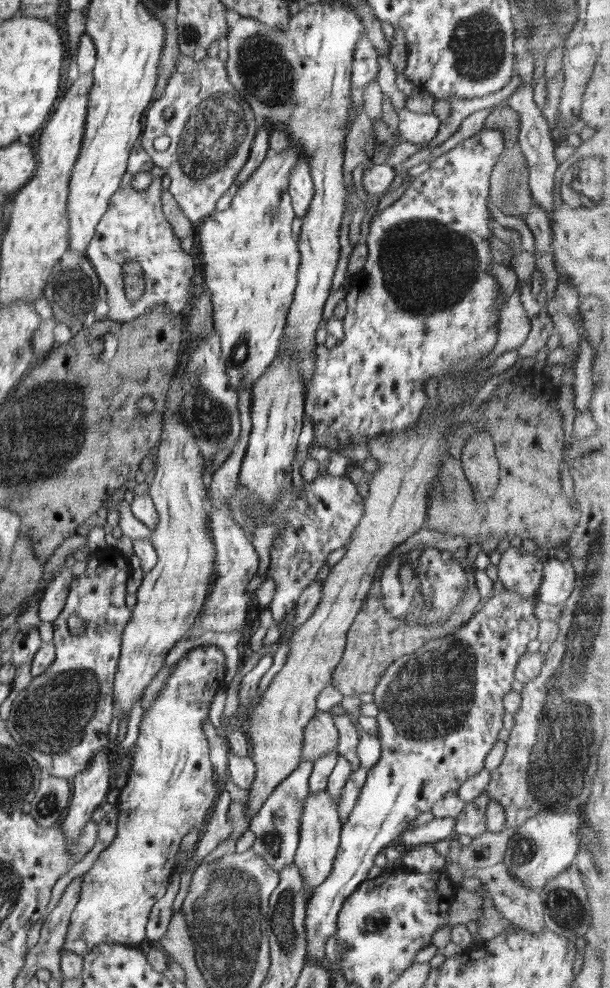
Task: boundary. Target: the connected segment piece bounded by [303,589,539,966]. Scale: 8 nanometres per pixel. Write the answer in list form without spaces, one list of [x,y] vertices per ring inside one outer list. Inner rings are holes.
[[[504,591],[488,601],[483,602],[481,607],[474,613],[472,618],[464,623],[454,634],[446,636],[444,640],[442,638],[434,638],[430,642],[424,642],[422,646],[418,646],[418,650],[415,650],[411,655],[406,654],[402,658],[398,658],[396,662],[392,662],[390,666],[385,670],[380,682],[376,685],[373,692],[373,702],[378,706],[378,730],[381,746],[381,755],[378,762],[374,763],[374,766],[368,769],[367,779],[365,780],[364,787],[357,798],[357,802],[353,812],[350,814],[348,821],[342,826],[340,845],[335,860],[333,861],[332,871],[330,875],[326,877],[326,880],[318,885],[312,893],[312,897],[307,901],[307,907],[305,908],[305,920],[303,928],[306,932],[306,957],[304,961],[308,962],[312,966],[320,966],[321,963],[325,963],[324,946],[326,946],[326,940],[328,936],[337,932],[337,919],[340,913],[341,906],[348,896],[357,890],[358,886],[366,880],[368,872],[374,867],[374,860],[376,856],[382,853],[388,846],[396,844],[402,831],[406,830],[413,824],[416,817],[426,811],[432,811],[436,804],[444,798],[449,798],[454,792],[458,792],[459,787],[468,779],[484,769],[484,760],[486,755],[494,743],[498,740],[498,734],[502,730],[502,716],[504,716],[505,708],[503,706],[504,695],[508,691],[512,690],[512,683],[514,682],[514,669],[516,669],[516,663],[518,659],[526,652],[526,646],[528,642],[532,642],[538,636],[539,620],[534,615],[534,604],[538,595],[534,595],[534,598],[523,598],[518,592]]]

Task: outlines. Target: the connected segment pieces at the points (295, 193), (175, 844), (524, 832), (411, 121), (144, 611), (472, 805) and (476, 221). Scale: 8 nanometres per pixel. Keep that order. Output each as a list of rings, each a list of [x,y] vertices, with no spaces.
[[[300,157],[294,165],[294,170],[290,171],[288,192],[295,215],[304,218],[310,207],[310,201],[314,198],[314,184],[306,157]]]
[[[214,644],[192,648],[176,662],[166,686],[144,712],[139,725],[139,735],[134,744],[134,756],[128,779],[119,786],[115,804],[120,809],[117,831],[113,842],[82,875],[78,902],[69,919],[64,950],[86,956],[90,949],[102,943],[130,945],[142,942],[152,906],[168,890],[170,874],[178,868],[176,854],[182,839],[195,827],[204,830],[212,808],[216,805],[222,788],[217,784],[216,772],[209,753],[208,736],[204,721],[208,719],[214,695],[225,685],[226,654]]]
[[[583,810],[578,812],[540,812],[528,818],[518,828],[507,845],[507,860],[504,860],[512,877],[522,881],[522,885],[540,892],[548,879],[569,868],[579,852],[579,832],[582,826]]]
[[[406,107],[400,109],[399,134],[403,140],[426,148],[428,141],[432,141],[438,134],[441,122],[434,114],[420,114],[412,112]]]
[[[178,370],[171,381],[160,414],[162,430],[156,447],[157,469],[148,492],[159,516],[158,525],[150,535],[158,562],[144,574],[136,605],[124,625],[120,660],[112,689],[113,712],[120,721],[124,720],[124,716],[130,716],[138,698],[162,668],[166,654],[192,628],[207,598],[214,567],[215,544],[212,534],[208,534],[207,486],[202,477],[204,456],[200,455],[196,436],[180,414],[184,390],[183,376],[179,373],[183,375]]]
[[[487,795],[474,798],[463,807],[460,815],[455,818],[455,835],[468,835],[476,838],[486,832],[486,812],[491,801]]]
[[[482,128],[474,135],[458,143],[449,152],[434,159],[430,163],[429,169],[416,176],[397,201],[390,206],[386,206],[386,208],[373,216],[366,238],[368,255],[357,283],[360,292],[360,302],[358,304],[348,304],[348,316],[352,316],[352,318],[343,319],[345,340],[330,350],[320,346],[316,348],[315,368],[311,375],[312,380],[307,384],[304,408],[304,417],[314,423],[314,436],[330,434],[337,438],[340,430],[345,430],[349,436],[360,433],[368,437],[374,437],[378,433],[389,433],[412,427],[420,418],[422,409],[428,402],[428,395],[423,389],[425,381],[433,378],[438,381],[439,385],[440,382],[443,385],[445,374],[449,372],[449,368],[479,361],[480,356],[492,352],[497,343],[498,323],[500,320],[500,311],[497,310],[497,308],[500,308],[497,304],[499,302],[497,294],[499,294],[501,288],[498,280],[488,270],[492,257],[490,241],[492,235],[494,235],[489,228],[489,223],[494,218],[491,216],[491,211],[487,204],[492,172],[494,172],[495,166],[500,164],[500,157],[503,152],[504,136],[502,136],[502,132],[496,129]]]

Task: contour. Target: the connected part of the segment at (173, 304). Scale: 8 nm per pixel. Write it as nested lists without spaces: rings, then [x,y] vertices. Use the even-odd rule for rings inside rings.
[[[136,141],[118,190],[110,198],[108,208],[94,230],[94,238],[85,250],[102,286],[106,288],[110,307],[107,318],[113,321],[130,322],[158,304],[167,304],[174,315],[182,316],[182,310],[188,305],[187,296],[193,286],[194,259],[182,250],[180,240],[174,236],[174,230],[164,216],[161,203],[162,178],[152,177],[144,190],[132,187],[132,178],[136,174],[151,172],[154,166],[152,157],[142,147],[141,141]],[[128,261],[138,262],[146,278],[144,295],[135,302],[127,298],[122,279],[122,264]]]

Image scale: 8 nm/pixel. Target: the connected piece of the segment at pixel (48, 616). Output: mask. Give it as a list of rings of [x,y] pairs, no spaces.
[[[66,566],[58,577],[47,586],[45,594],[40,599],[38,614],[40,620],[44,622],[54,622],[58,615],[62,613],[66,599],[69,594],[70,584],[72,584],[72,572]]]

